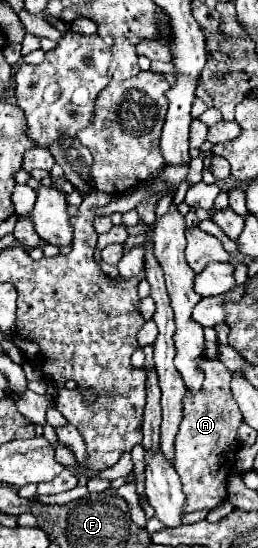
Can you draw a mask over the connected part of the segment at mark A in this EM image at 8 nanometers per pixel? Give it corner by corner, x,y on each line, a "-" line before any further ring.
205,358
201,362
205,380
199,394
185,394
183,398
183,420
175,438
175,470
181,478
183,492
187,496
185,512
195,512
203,508
215,508
227,498
227,462
235,460
237,444
237,424
239,410
229,388
231,372
215,360

